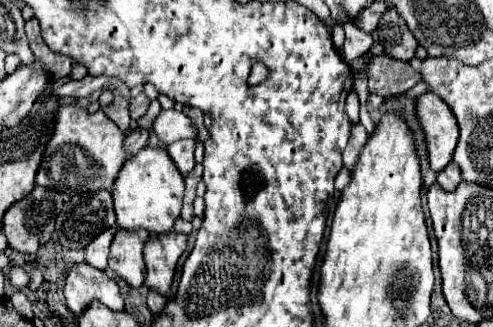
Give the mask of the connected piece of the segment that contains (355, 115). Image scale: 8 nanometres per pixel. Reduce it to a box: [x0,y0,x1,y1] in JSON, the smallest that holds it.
[347,90,359,124]

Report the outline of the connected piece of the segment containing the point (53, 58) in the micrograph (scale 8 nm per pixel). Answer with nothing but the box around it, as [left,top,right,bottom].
[25,18,75,80]

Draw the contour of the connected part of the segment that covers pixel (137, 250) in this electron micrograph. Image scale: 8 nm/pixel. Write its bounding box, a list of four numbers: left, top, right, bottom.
[109,226,147,288]

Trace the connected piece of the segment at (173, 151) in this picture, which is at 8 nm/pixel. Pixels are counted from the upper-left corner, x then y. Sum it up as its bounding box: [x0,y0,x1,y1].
[167,136,197,176]

